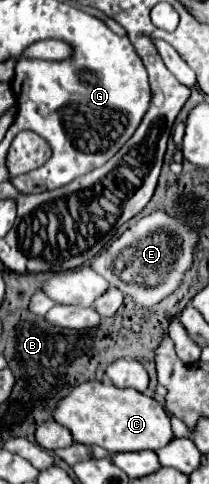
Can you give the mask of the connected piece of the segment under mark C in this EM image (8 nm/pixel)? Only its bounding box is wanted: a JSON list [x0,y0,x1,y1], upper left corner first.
[54,381,174,453]

